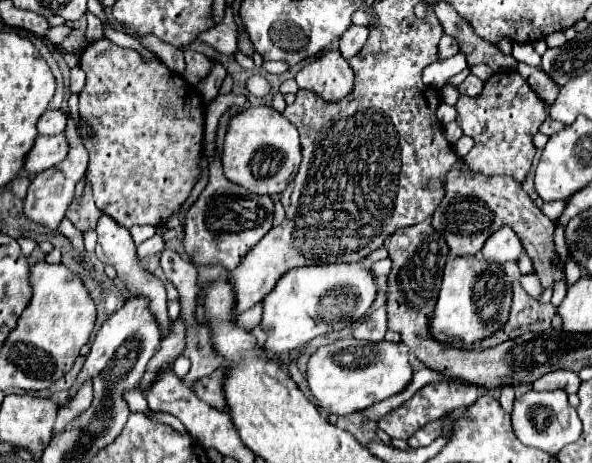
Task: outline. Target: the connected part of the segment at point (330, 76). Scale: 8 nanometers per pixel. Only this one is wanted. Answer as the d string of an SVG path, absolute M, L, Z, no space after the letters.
M337 49L319 55L295 79L299 89L313 91L327 101L339 101L353 89L353 69Z

